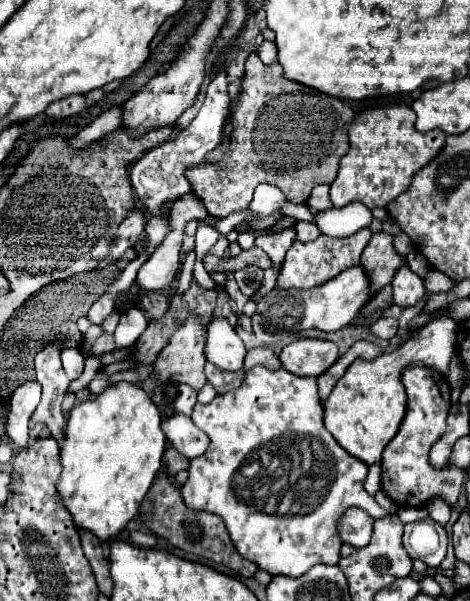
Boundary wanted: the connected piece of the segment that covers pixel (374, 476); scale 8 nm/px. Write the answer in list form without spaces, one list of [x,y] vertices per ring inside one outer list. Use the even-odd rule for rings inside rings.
[[[380,463],[370,465],[370,471],[368,471],[368,477],[366,477],[364,489],[366,489],[370,495],[374,495],[374,493],[380,489]]]

